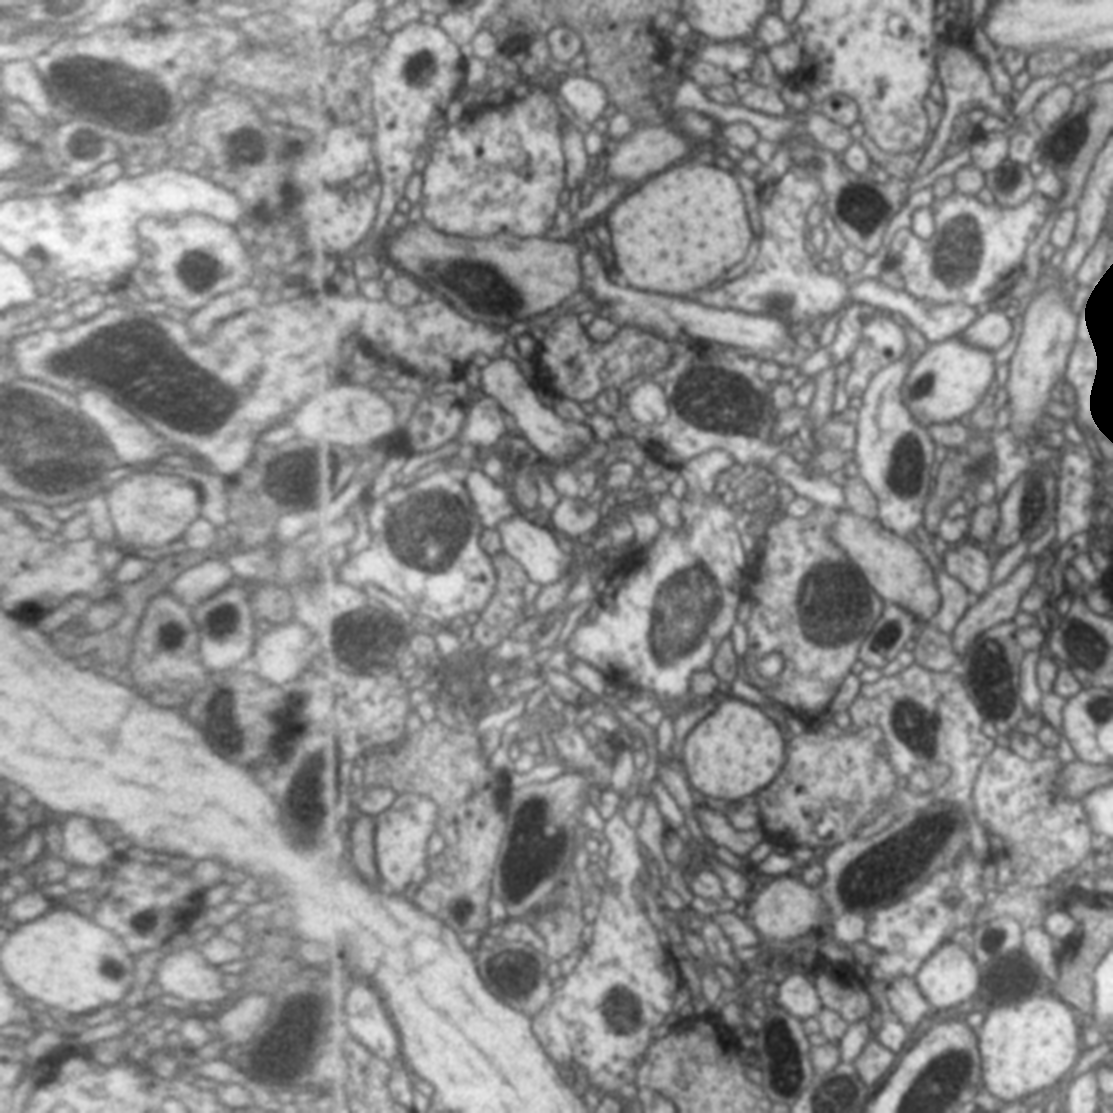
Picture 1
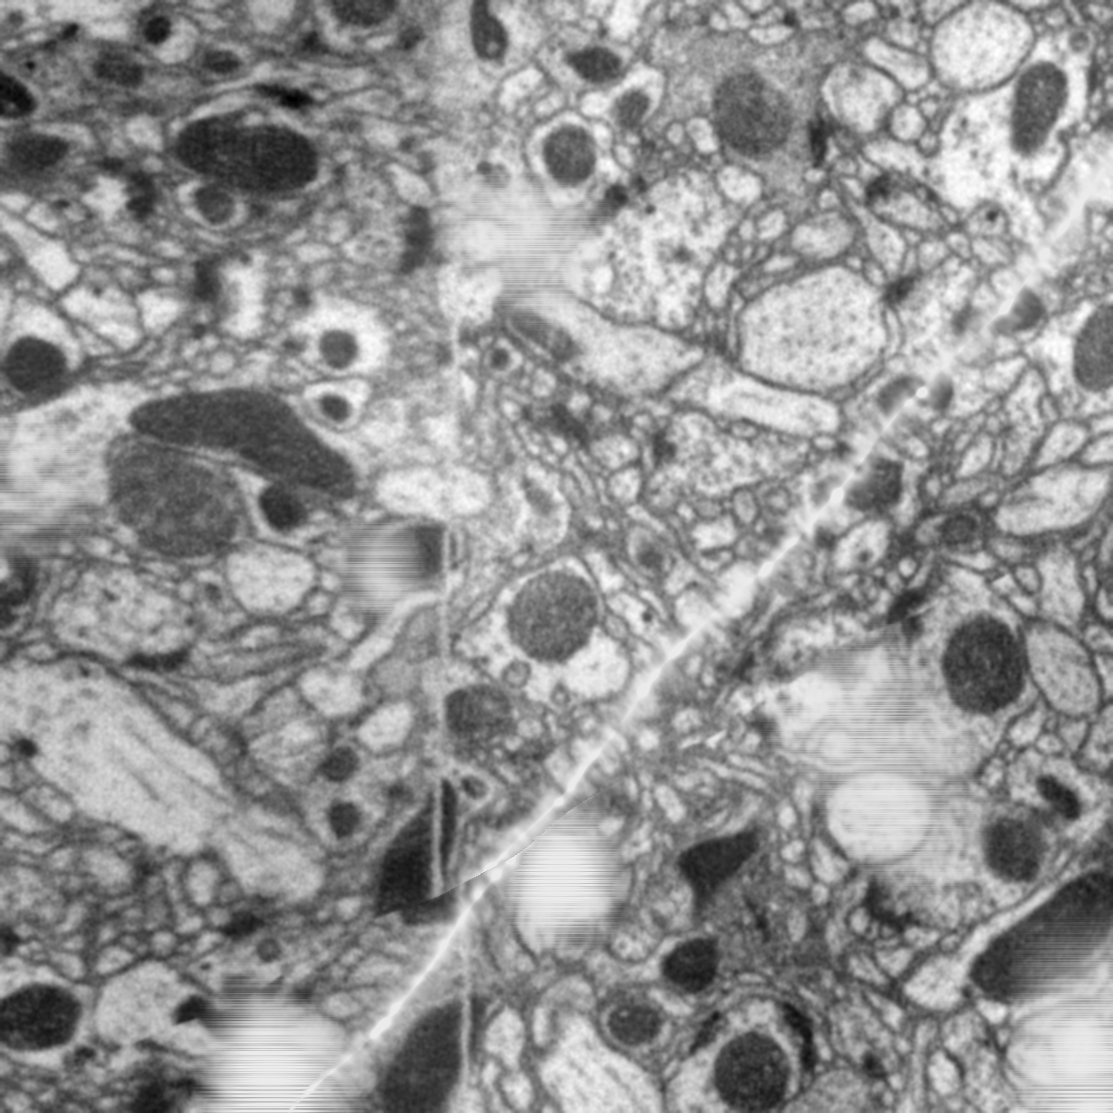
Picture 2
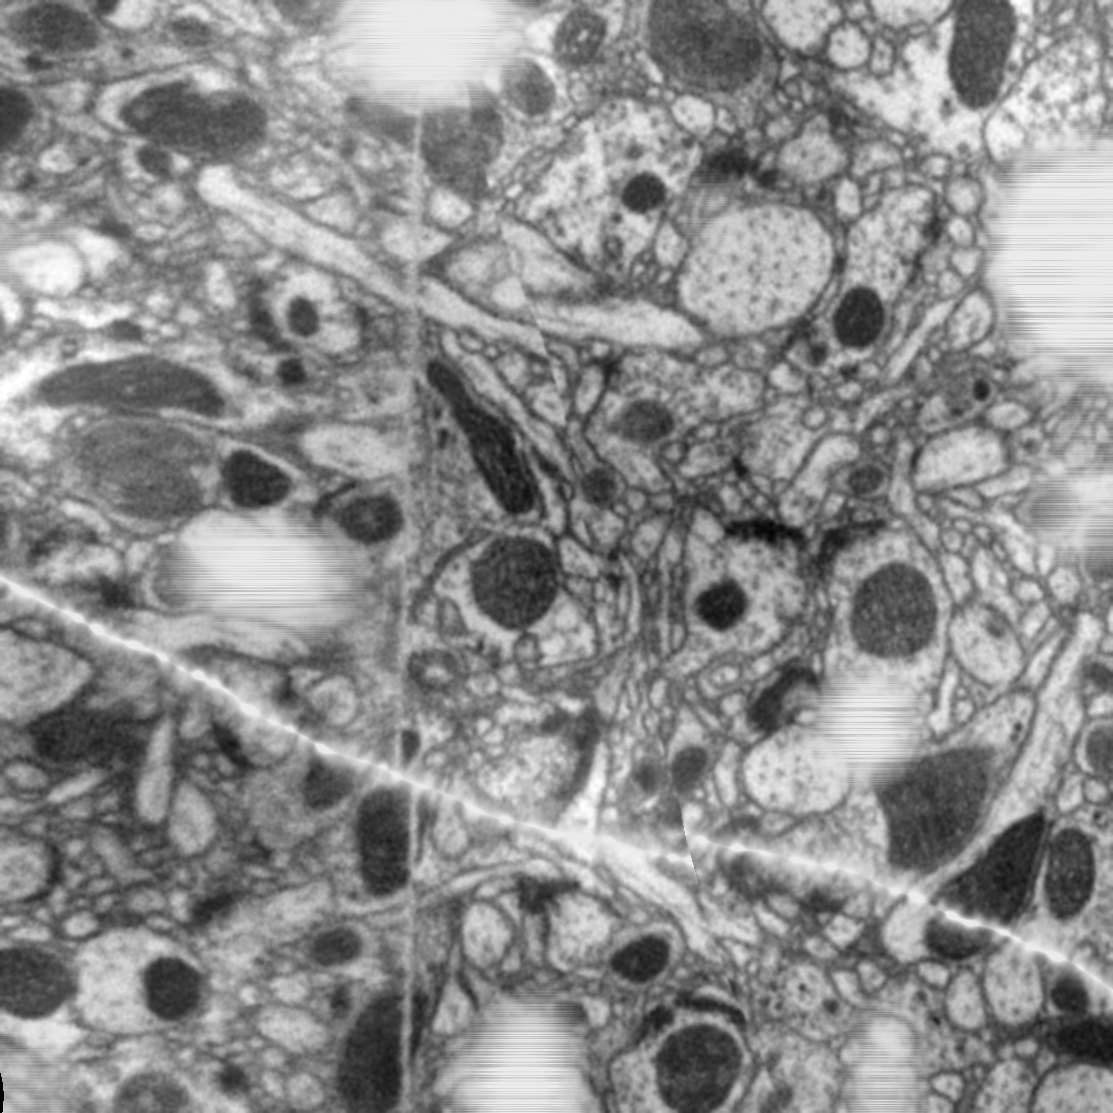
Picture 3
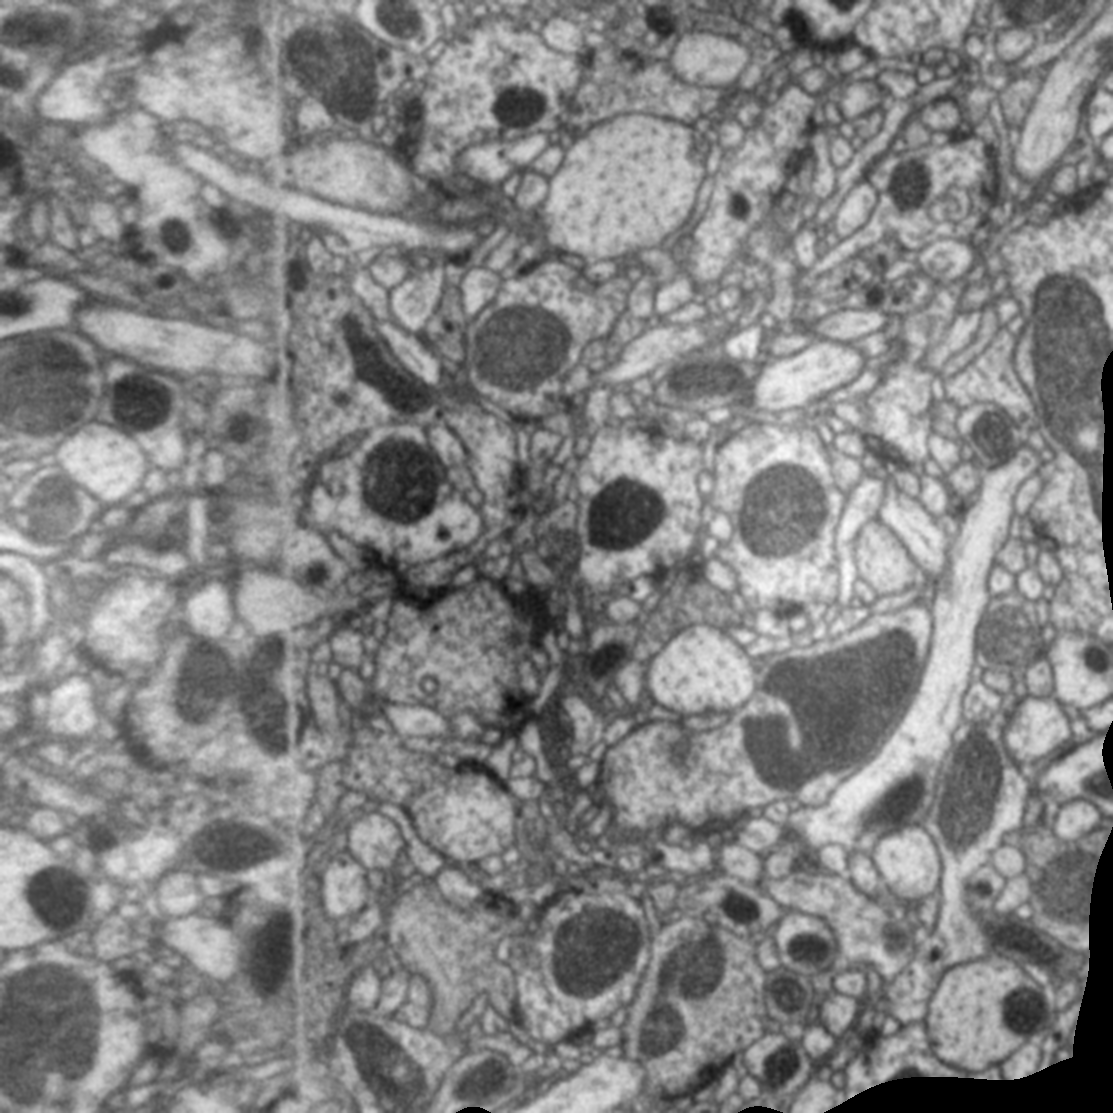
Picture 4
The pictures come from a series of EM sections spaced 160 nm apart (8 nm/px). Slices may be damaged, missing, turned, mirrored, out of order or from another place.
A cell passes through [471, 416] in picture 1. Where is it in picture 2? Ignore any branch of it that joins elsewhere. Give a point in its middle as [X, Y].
[625, 486]

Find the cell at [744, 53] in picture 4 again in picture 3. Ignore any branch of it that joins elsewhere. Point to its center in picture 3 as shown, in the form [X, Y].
[816, 155]

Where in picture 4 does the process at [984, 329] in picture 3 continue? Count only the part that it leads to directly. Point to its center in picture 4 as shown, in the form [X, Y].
[859, 206]

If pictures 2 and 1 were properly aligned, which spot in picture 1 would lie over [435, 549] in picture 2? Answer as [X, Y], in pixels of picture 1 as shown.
[312, 473]

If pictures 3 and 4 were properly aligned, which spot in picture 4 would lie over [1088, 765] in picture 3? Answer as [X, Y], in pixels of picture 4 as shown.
[990, 659]

